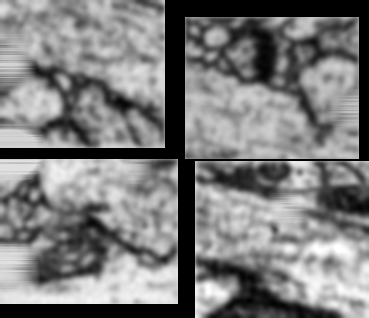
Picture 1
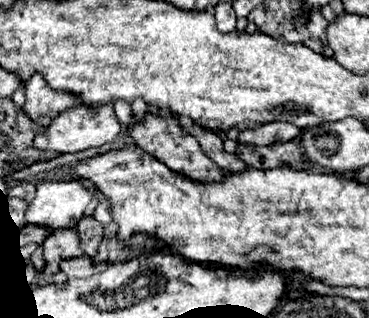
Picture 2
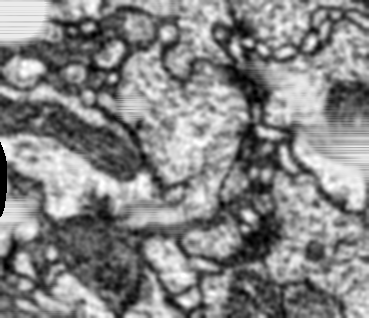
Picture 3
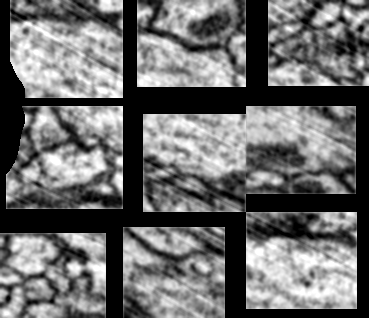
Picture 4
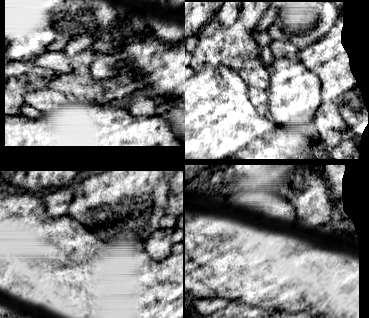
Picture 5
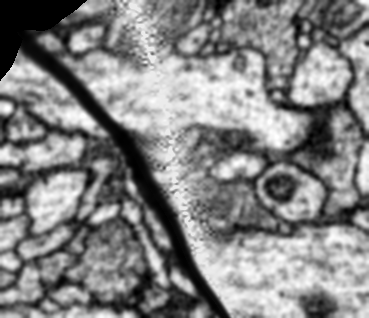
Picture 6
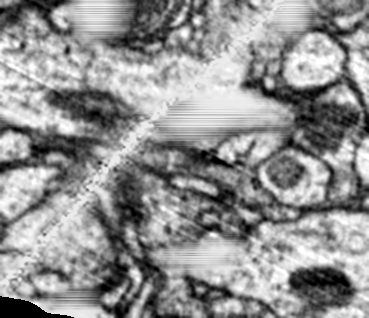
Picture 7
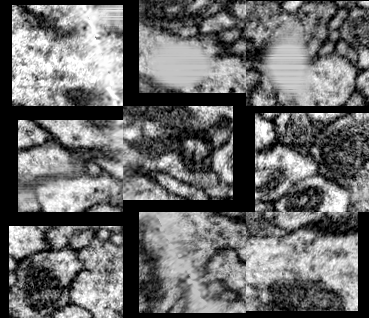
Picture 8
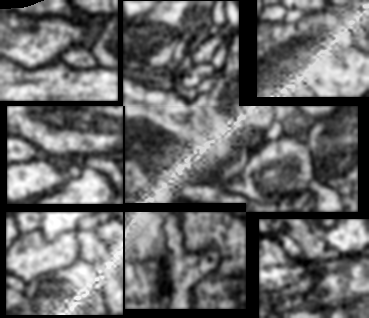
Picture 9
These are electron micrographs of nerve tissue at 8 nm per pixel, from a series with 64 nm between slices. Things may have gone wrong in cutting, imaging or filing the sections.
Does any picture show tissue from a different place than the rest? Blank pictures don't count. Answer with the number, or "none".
3

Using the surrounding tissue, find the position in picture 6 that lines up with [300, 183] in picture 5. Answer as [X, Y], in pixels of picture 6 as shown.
[329, 161]

